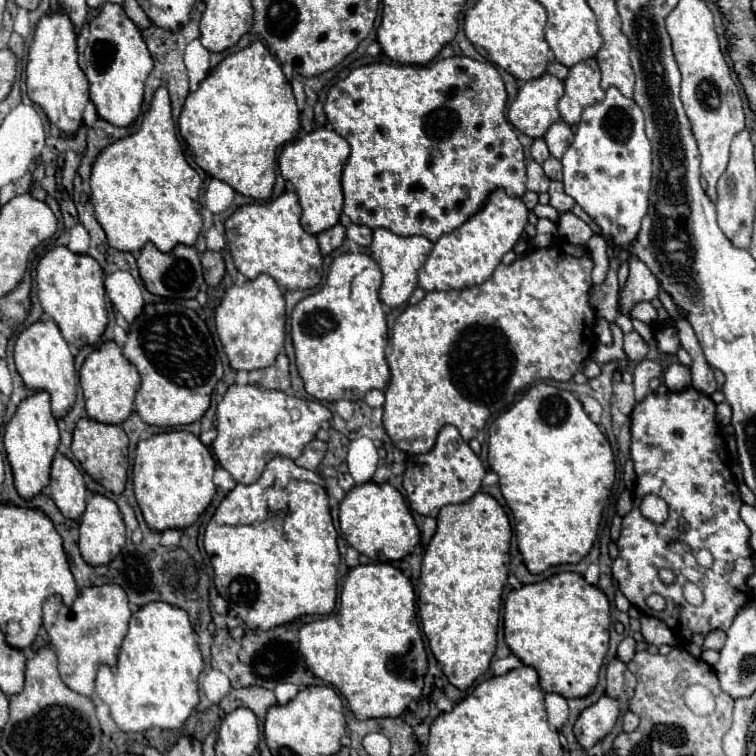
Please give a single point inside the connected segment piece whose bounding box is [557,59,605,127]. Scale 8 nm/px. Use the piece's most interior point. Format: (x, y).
(582, 88)

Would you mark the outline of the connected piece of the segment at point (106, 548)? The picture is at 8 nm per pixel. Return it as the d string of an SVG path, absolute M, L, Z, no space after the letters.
M91 495L79 521L79 551L85 563L99 567L117 557L125 545L125 523L117 505L103 497Z

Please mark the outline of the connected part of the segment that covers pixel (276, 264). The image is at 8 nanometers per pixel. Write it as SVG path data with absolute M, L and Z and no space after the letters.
M285 191L277 199L243 205L225 221L225 237L229 241L229 249L235 261L235 267L247 277L255 279L261 273L271 275L281 289L313 289L319 285L323 275L323 259L319 251L319 243L315 235L309 235L301 227L301 205L295 191Z

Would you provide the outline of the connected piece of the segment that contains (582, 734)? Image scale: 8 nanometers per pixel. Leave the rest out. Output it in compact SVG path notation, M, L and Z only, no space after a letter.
M603 695L595 705L587 707L575 721L575 737L583 749L591 749L599 743L615 725L619 715L619 703Z

